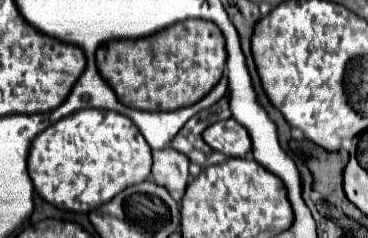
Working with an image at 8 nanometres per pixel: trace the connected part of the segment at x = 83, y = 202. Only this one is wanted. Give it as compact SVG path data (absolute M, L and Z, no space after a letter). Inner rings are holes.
M82 109L42 131L30 147L28 173L38 195L58 209L88 213L130 185L146 181L152 151L132 119L116 111Z

